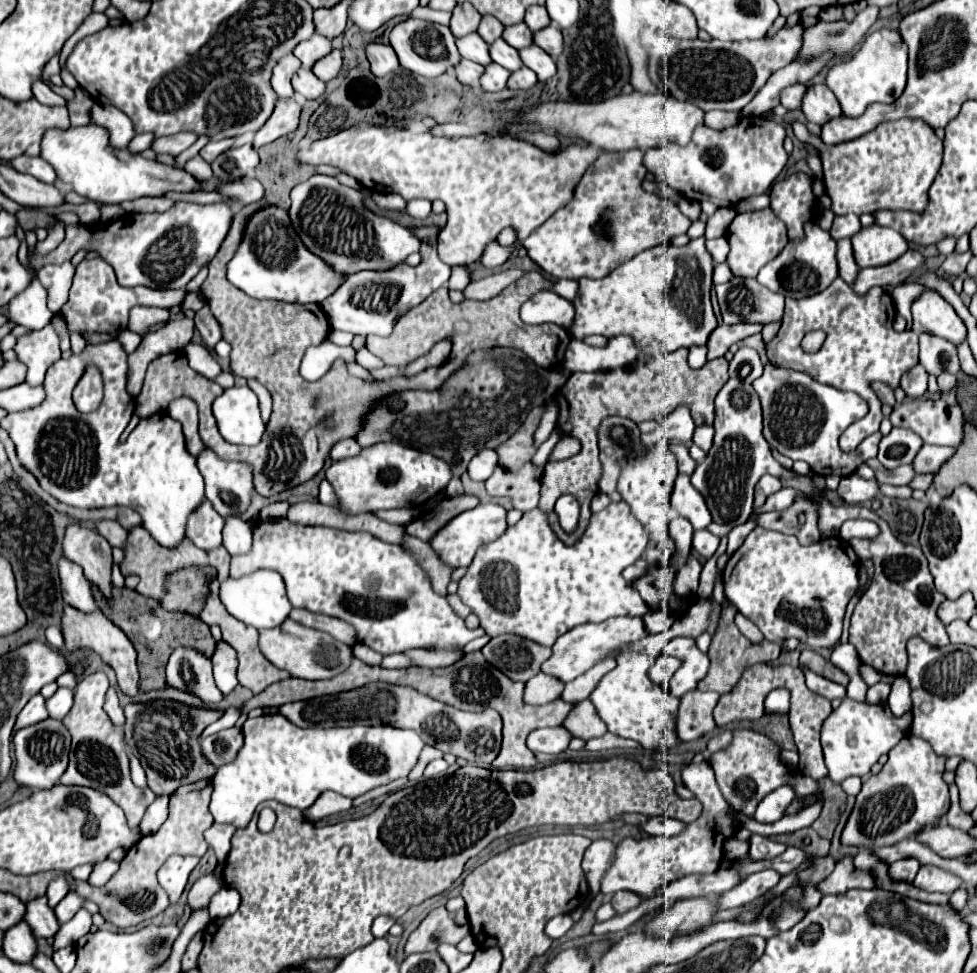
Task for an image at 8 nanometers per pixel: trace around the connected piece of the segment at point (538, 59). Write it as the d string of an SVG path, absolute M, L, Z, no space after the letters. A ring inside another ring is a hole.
M535 44L529 46L529 50L521 50L519 56L521 56L523 64L527 68L531 68L541 82L545 82L557 74L557 62L551 56L547 56L545 50L539 50L539 46L535 46Z

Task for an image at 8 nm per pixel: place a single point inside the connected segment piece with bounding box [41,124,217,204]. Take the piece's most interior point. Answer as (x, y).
(82, 157)

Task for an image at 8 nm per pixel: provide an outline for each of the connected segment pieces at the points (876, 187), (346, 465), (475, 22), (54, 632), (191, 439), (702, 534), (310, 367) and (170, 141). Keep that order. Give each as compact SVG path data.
M903 118L899 122L885 122L857 140L843 142L833 148L823 146L823 142L811 136L807 126L801 122L791 122L791 128L797 140L819 148L823 182L833 200L835 214L853 212L863 216L877 210L907 210L921 214L927 208L929 188L943 162L943 142L923 120Z
M381 442L379 446L363 448L359 456L345 458L339 462L333 462L327 468L327 480L331 482L335 496L337 496L337 508L345 516L355 514L373 514L377 510L391 510L391 508L415 508L425 504L427 500L435 498L439 492L443 492L453 478L451 466L429 454L415 448L407 448L403 444L391 444Z
M463 2L463 4L457 4L457 8L453 10L449 28L451 28L455 38L463 38L467 34L477 32L481 18L483 16L473 6L467 6L467 2Z
M51 626L51 628L47 628L47 642L51 644L51 646L55 646L55 648L63 648L65 646L65 640L63 640L63 634L61 634L61 628L57 628L57 626Z
M179 398L179 400L171 402L171 406L167 408L167 414L173 420L183 424L183 434L185 434L187 450L197 458L205 450L205 446L203 446L203 442L199 438L198 407L195 406L195 402L189 400L189 398Z
M699 530L693 534L693 550L697 556L701 556L705 560L709 560L715 554L715 550L719 548L719 542L721 542L721 538L711 534L709 530Z
M325 340L323 344L313 346L305 352L301 362L301 376L305 380L319 380L323 374L327 374L337 358L345 358L346 361L355 363L355 350L351 346L335 346L333 342Z
M179 132L175 136L165 136L165 138L157 138L153 150L159 152L167 152L171 156L181 154L183 150L187 150L189 146L193 146L197 142L197 134L195 132Z

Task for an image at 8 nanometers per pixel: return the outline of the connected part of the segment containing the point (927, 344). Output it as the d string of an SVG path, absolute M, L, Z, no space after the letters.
M921 334L919 348L921 348L919 362L929 374L933 374L933 376L939 376L941 372L949 372L953 376L961 374L955 344L947 342L945 338L933 336L933 334Z

